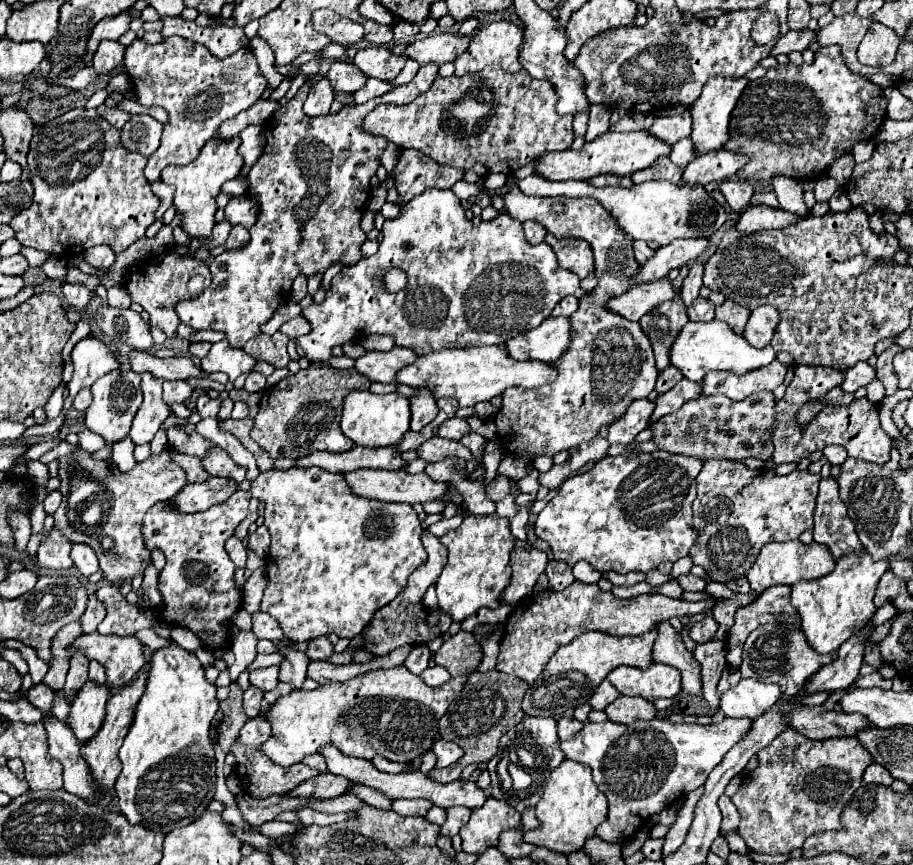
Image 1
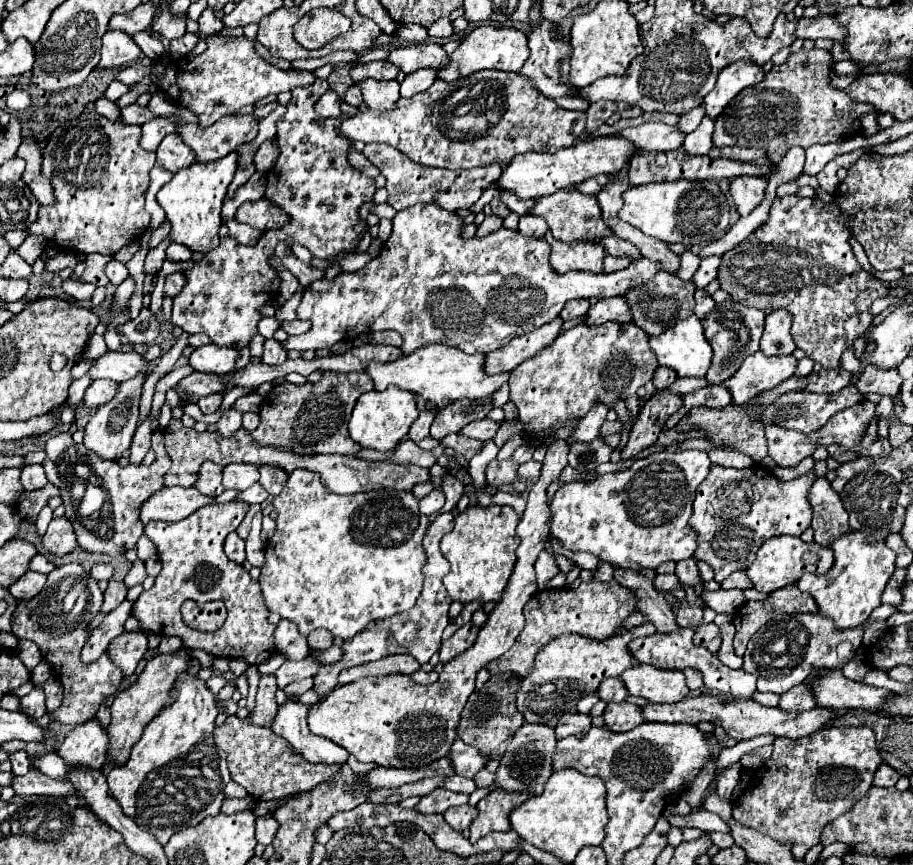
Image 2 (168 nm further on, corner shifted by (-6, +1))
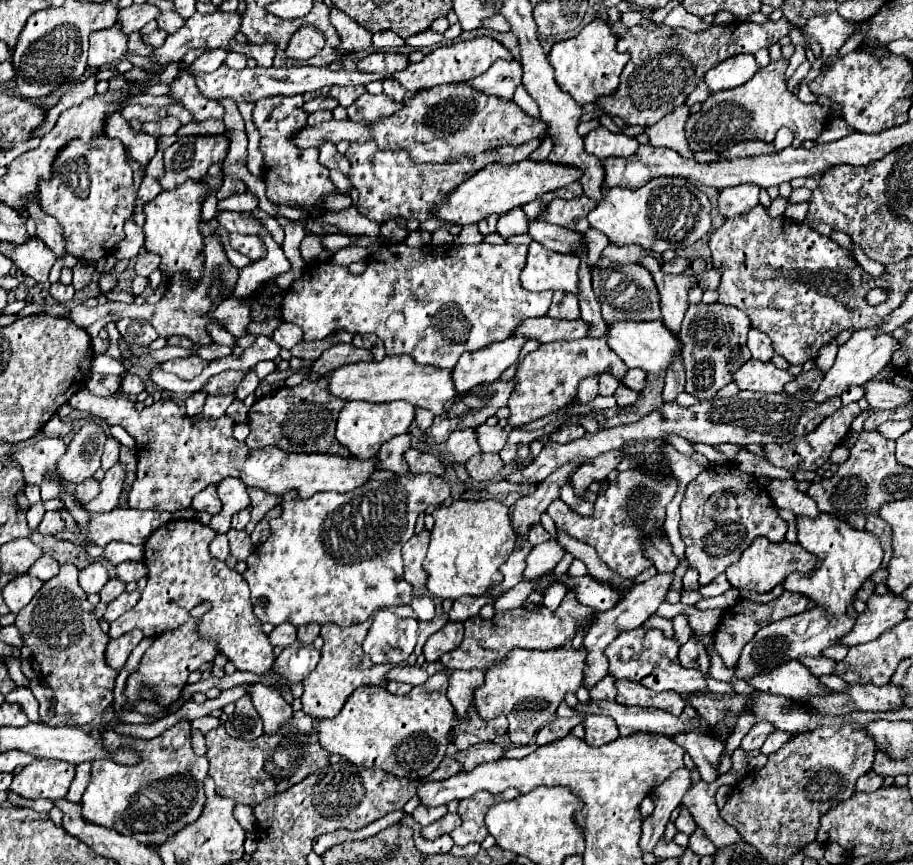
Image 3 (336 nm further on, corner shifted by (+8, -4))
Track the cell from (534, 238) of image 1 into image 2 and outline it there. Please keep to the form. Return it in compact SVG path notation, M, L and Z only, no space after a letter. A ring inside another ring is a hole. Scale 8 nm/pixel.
M522 215L518 231L528 237L544 237L544 233L548 231L548 223L536 215Z

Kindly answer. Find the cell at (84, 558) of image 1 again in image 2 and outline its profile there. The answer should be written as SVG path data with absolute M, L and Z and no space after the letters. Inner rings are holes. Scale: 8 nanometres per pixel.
M94 563L92 569L90 569L90 575L92 575L96 581L102 581L102 579L110 581L112 573L114 573L114 569L112 569L110 563Z

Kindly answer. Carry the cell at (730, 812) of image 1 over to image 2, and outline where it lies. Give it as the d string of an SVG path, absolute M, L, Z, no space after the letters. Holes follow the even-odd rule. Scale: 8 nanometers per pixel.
M734 763L734 765L730 765L728 769L722 771L722 775L718 779L718 789L716 789L718 797L732 801L732 791L738 785L738 779L740 779L740 769L742 769L742 765Z

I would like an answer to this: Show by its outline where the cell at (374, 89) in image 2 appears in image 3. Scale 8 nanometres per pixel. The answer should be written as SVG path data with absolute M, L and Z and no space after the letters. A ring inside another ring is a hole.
M384 92L378 96L372 94L362 94L350 108L348 108L348 118L352 122L366 122L372 124L380 118L388 118L392 114L396 114L400 108L404 106L404 102L394 102L390 96L386 96Z

